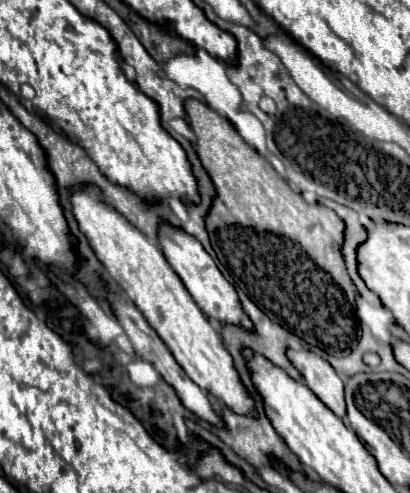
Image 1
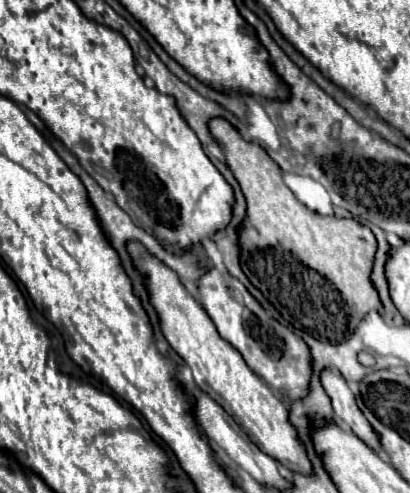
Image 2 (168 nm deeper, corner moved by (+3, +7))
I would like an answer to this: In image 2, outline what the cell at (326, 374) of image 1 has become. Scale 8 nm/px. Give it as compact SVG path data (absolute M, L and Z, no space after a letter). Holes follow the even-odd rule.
M323 371L321 373L321 383L327 391L327 395L333 401L333 411L335 417L339 419L339 423L353 431L361 441L365 441L365 445L369 445L373 451L381 453L381 441L377 437L377 433L373 433L373 427L369 425L369 421L365 419L365 415L361 413L361 409L357 407L355 395L349 389L349 385L345 383L345 379L333 371Z

